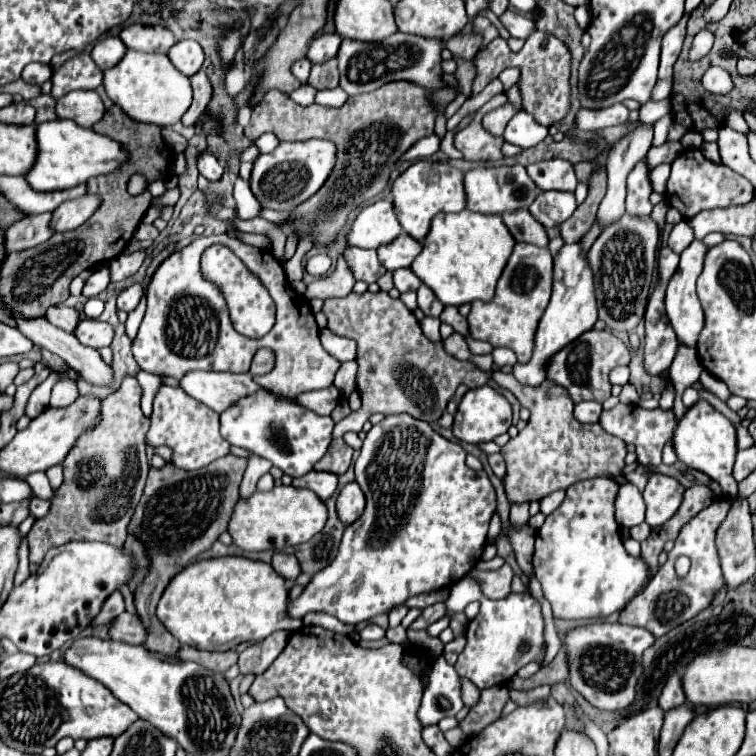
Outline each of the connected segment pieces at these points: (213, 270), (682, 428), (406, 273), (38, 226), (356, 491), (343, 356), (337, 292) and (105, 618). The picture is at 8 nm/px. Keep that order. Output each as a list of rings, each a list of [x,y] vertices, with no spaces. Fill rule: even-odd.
[[[213,245],[207,248],[201,256],[201,272],[205,279],[214,283],[231,312],[231,322],[239,334],[249,334],[251,338],[261,338],[275,324],[275,306],[271,294],[261,286],[259,278],[249,274],[247,266],[225,246]]]
[[[699,400],[679,420],[675,432],[673,432],[673,448],[677,458],[693,468],[701,470],[707,476],[711,476],[715,482],[718,482],[725,496],[736,497],[738,494],[738,483],[733,478],[733,462],[737,454],[737,438],[735,438],[735,426],[731,424],[729,418],[725,418],[719,410],[715,410],[709,402]]]
[[[399,268],[393,272],[393,280],[395,280],[395,288],[399,292],[409,292],[409,290],[417,290],[423,282],[413,274],[411,268]]]
[[[39,214],[39,216],[23,216],[15,224],[11,224],[5,232],[5,246],[9,252],[13,250],[27,250],[33,248],[53,236],[49,230],[49,218],[51,214]]]
[[[349,482],[337,496],[337,514],[343,524],[353,524],[365,510],[365,496],[357,482]]]
[[[323,328],[321,330],[321,344],[325,346],[325,350],[329,354],[333,354],[339,362],[345,362],[345,360],[355,360],[355,340],[351,338],[345,338],[345,336],[337,336],[333,334],[331,330]]]
[[[341,258],[337,262],[333,274],[307,284],[305,298],[307,300],[313,300],[313,298],[321,298],[321,300],[325,300],[325,298],[343,298],[353,290],[355,282],[357,280],[353,278],[353,274],[349,274],[349,264]]]
[[[115,590],[107,600],[105,604],[101,606],[101,612],[97,614],[97,618],[89,624],[91,628],[97,628],[97,626],[103,626],[105,622],[109,622],[111,618],[119,616],[121,612],[125,612],[125,602],[123,602],[123,596],[119,590]]]

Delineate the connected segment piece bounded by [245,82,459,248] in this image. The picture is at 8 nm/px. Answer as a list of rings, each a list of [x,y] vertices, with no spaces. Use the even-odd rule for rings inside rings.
[[[387,82],[369,94],[349,98],[339,108],[321,104],[299,106],[279,90],[269,90],[265,94],[261,104],[253,110],[251,122],[245,126],[245,136],[251,142],[263,132],[275,132],[279,140],[325,138],[337,146],[337,164],[333,166],[325,186],[321,186],[317,194],[297,206],[289,220],[281,224],[281,230],[285,230],[287,236],[295,234],[297,240],[313,236],[315,248],[333,244],[343,230],[347,216],[357,206],[383,192],[397,160],[419,138],[433,134],[437,114],[441,114],[445,106],[457,98],[459,90],[449,84],[433,92],[423,90],[423,86],[415,86],[415,82]]]

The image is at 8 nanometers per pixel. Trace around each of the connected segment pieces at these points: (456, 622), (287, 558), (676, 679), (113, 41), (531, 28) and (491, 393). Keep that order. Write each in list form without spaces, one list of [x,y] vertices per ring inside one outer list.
[[[463,612],[456,613],[453,615],[453,618],[451,618],[451,628],[454,631],[455,637],[464,634],[467,626],[468,619]]]
[[[275,554],[273,556],[273,568],[279,576],[287,578],[287,580],[295,580],[301,574],[301,564],[297,562],[297,558],[293,554]]]
[[[673,674],[667,680],[667,684],[665,684],[665,688],[663,688],[661,696],[659,696],[659,708],[663,712],[667,712],[671,708],[681,706],[683,702],[685,702],[685,694],[683,694],[683,688],[681,688],[681,676]]]
[[[107,36],[107,38],[101,38],[99,42],[95,42],[95,46],[91,50],[91,58],[101,70],[107,70],[107,66],[121,62],[125,52],[127,52],[127,48],[121,42],[121,38]]]
[[[507,10],[503,16],[501,16],[501,22],[503,26],[509,30],[509,34],[513,38],[521,38],[521,40],[527,40],[529,34],[537,32],[537,26],[531,18],[525,18],[513,10]]]
[[[491,386],[469,390],[455,412],[453,434],[469,444],[483,444],[505,434],[511,426],[511,406]]]

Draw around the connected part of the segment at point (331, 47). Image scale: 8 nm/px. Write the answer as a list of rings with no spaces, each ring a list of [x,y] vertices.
[[[319,34],[307,52],[307,58],[311,64],[323,64],[331,58],[335,58],[337,50],[341,44],[341,36],[339,34]]]

